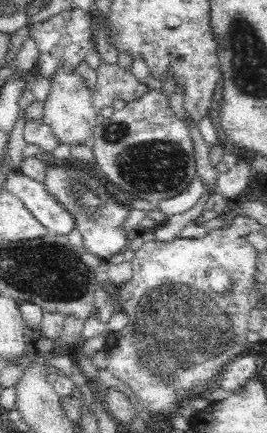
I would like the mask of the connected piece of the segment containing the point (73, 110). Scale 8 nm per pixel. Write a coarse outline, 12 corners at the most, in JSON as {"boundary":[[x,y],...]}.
{"boundary":[[79,68],[50,79],[42,123],[93,149],[98,112]]}

